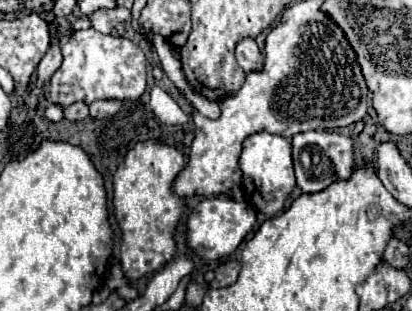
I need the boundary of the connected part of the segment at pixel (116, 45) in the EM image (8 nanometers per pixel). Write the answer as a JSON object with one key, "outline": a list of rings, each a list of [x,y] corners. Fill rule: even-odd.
{"outline":[[[83,29],[77,31],[69,43],[63,45],[63,63],[55,71],[51,81],[51,97],[59,107],[83,101],[91,105],[97,99],[119,99],[137,101],[145,93],[147,65],[145,55],[133,41],[125,37],[111,37],[99,31]]]}

